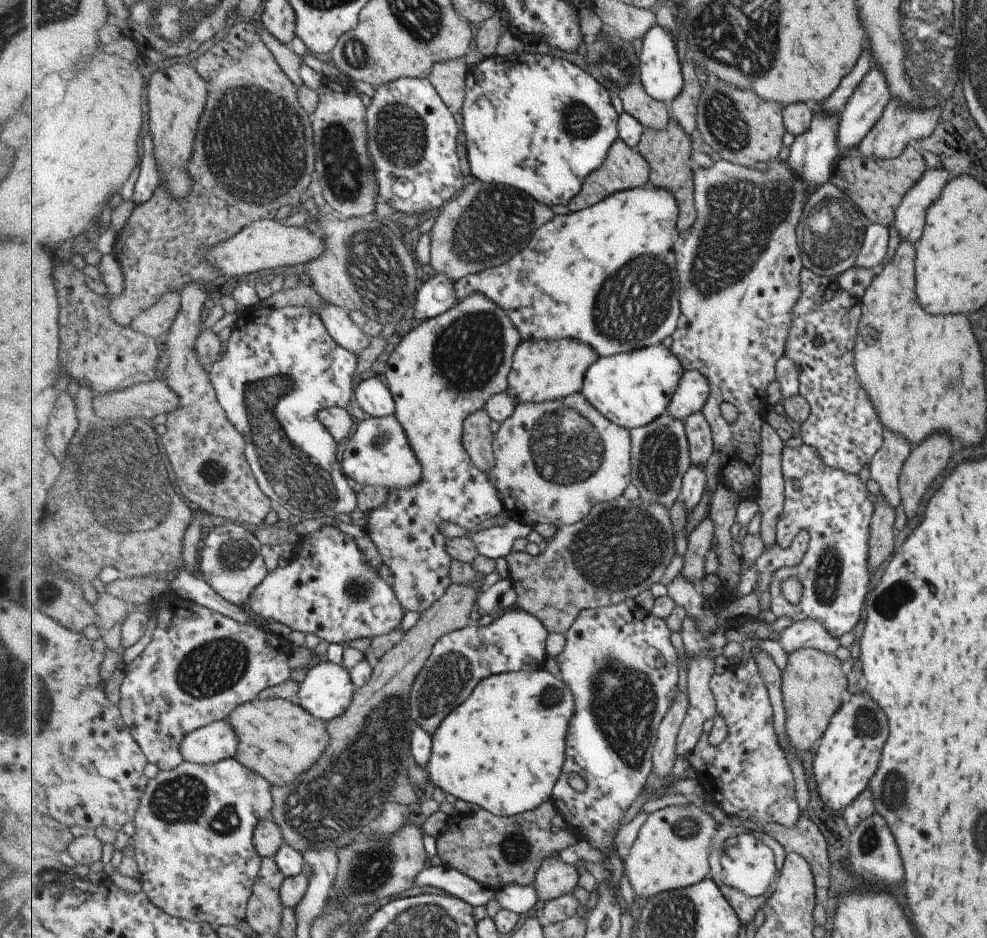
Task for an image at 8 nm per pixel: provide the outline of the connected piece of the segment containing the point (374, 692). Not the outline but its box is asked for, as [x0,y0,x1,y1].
[271,583,479,853]

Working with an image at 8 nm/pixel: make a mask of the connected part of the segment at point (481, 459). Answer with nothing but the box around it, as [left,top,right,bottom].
[464,410,496,474]

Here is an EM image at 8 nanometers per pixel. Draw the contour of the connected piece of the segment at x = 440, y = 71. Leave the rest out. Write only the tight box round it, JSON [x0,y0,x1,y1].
[428,58,469,114]

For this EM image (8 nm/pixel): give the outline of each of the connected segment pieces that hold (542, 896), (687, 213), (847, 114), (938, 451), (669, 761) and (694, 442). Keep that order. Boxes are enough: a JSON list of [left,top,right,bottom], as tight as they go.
[[533,858,579,903],[636,118,698,232],[837,67,890,159],[898,432,951,520],[653,691,689,778],[685,412,714,465]]

